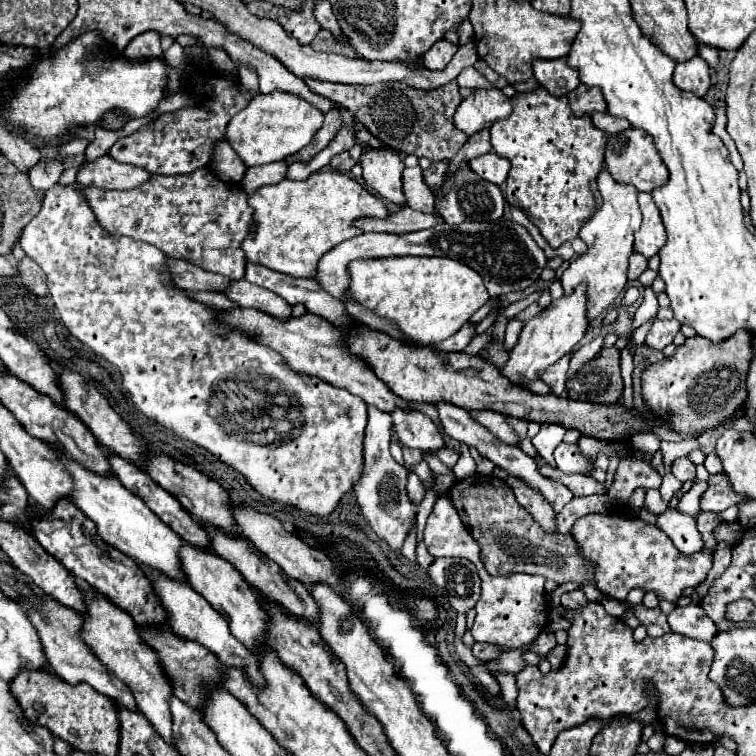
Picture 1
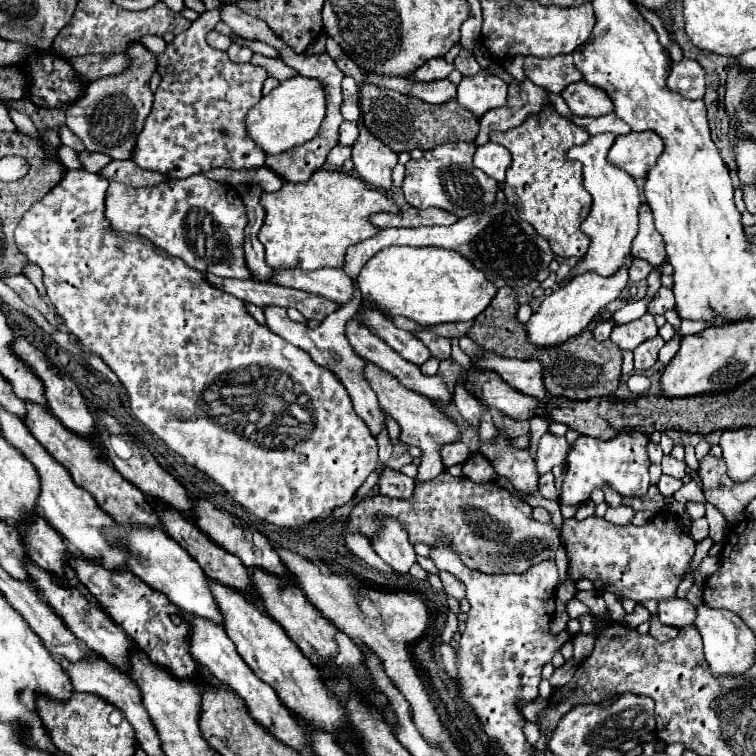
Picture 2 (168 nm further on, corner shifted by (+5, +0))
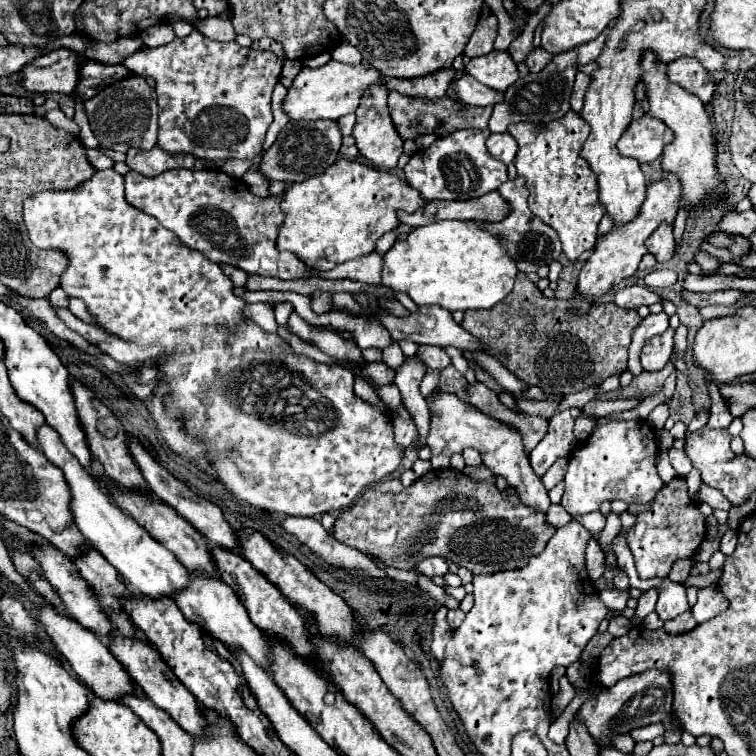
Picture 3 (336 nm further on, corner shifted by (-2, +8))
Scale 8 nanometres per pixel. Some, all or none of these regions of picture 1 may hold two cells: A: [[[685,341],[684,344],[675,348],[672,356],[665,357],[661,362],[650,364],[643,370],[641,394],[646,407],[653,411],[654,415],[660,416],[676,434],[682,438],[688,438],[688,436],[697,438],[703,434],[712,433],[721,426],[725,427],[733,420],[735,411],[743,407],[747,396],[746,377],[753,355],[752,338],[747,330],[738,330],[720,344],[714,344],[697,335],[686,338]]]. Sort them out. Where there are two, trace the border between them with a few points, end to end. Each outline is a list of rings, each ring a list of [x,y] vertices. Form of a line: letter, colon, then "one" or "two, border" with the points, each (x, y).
A: one

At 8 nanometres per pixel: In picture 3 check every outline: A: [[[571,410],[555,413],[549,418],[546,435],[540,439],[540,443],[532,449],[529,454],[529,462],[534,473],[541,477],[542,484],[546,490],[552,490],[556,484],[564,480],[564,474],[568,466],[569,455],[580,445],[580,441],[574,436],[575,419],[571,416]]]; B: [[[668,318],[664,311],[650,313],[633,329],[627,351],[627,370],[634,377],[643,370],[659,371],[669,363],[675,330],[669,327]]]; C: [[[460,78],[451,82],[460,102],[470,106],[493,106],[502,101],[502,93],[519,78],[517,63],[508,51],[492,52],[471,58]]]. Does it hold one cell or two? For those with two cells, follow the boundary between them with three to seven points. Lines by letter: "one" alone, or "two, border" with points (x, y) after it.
A: two, border (568, 457), (560, 457), (540, 476)
B: two, border (668, 326), (661, 333), (653, 335), (642, 346), (639, 357), (640, 365), (643, 369)
C: two, border (464, 72), (467, 72), (481, 84), (495, 89), (501, 94)

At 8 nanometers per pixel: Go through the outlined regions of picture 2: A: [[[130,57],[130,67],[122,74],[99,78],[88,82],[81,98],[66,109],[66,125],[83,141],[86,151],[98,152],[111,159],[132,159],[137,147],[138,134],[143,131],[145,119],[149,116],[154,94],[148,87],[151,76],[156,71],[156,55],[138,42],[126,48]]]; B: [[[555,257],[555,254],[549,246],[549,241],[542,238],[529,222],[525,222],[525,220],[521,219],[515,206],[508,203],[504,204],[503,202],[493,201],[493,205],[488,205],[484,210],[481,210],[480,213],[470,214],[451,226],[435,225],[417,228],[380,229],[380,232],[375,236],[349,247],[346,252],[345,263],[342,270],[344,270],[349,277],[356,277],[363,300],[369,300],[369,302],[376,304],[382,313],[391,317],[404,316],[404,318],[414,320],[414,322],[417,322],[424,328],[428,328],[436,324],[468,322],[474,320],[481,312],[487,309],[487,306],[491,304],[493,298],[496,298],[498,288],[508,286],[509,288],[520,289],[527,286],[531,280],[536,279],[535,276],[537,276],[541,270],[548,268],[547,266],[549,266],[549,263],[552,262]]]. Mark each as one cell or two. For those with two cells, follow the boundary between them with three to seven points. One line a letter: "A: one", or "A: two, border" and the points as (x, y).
A: one
B: two, border (357, 276), (360, 268), (385, 246), (435, 245), (462, 253), (497, 288)

